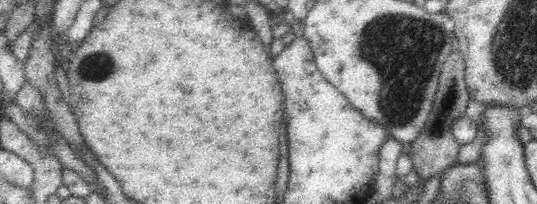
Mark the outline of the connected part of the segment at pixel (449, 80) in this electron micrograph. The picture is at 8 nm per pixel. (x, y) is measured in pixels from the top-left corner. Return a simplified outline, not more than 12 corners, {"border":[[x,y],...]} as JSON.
{"border":[[465,59],[442,64],[432,113],[409,156],[423,185],[456,162],[470,99]]}

